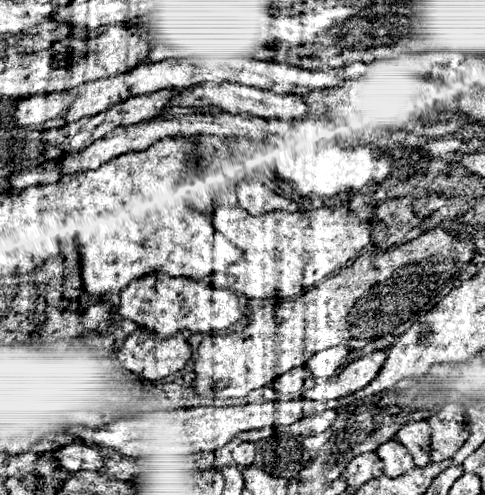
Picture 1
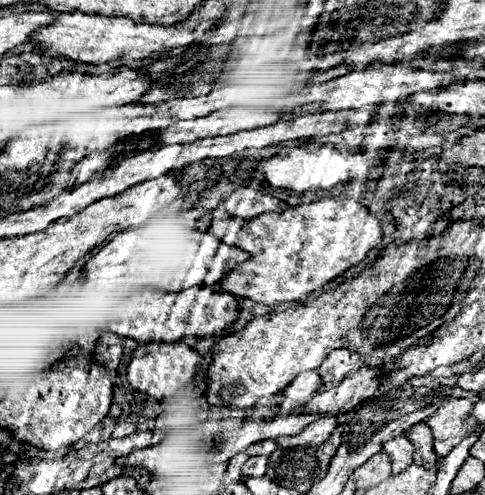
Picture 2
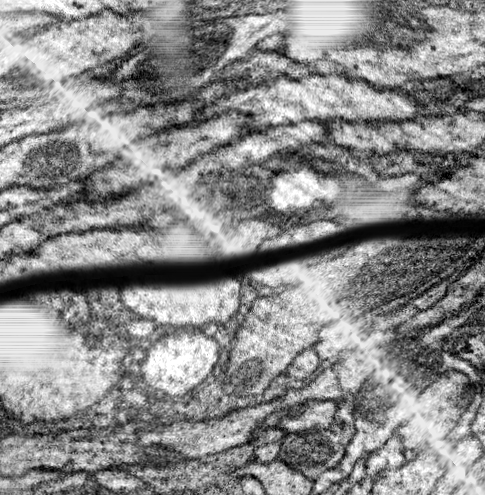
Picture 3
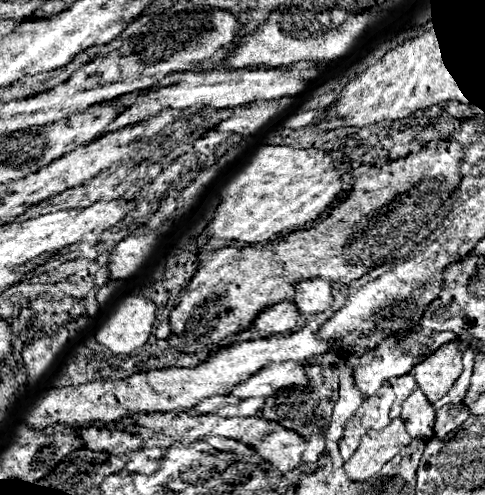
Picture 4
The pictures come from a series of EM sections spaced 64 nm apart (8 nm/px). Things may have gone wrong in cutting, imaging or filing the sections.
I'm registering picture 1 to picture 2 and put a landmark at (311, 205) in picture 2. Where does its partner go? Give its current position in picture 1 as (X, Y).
(313, 209)

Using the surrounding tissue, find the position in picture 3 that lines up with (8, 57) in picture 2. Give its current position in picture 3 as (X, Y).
(16, 78)

